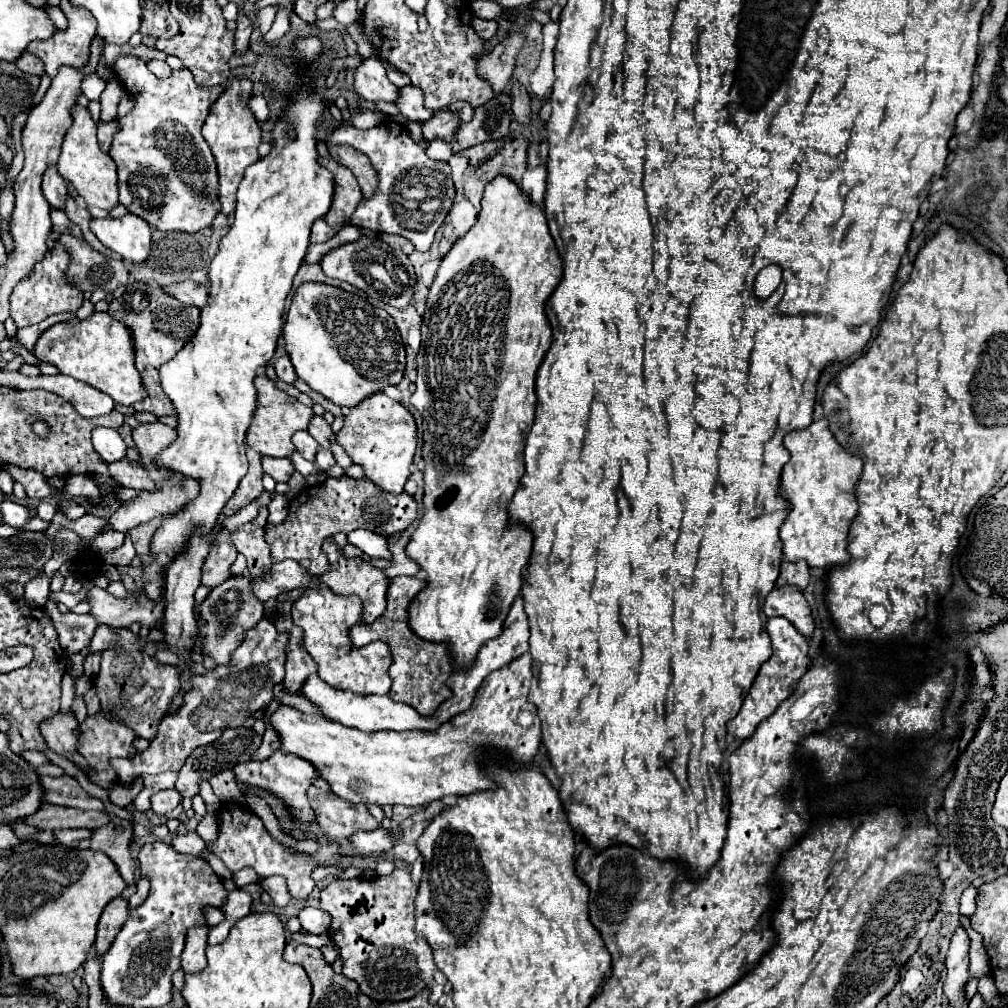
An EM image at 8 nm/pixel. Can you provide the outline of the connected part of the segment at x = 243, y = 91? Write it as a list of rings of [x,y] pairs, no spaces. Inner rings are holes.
[[[235,77],[231,85],[219,95],[211,105],[211,113],[203,125],[203,137],[209,143],[219,171],[219,203],[223,213],[235,211],[235,193],[241,183],[243,171],[259,159],[257,147],[261,143],[261,127],[249,109],[249,99],[253,95],[253,81],[247,77]]]

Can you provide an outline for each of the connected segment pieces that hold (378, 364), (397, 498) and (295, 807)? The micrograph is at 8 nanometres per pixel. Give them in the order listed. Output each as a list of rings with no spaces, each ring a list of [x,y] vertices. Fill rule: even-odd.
[[[305,281],[297,287],[287,321],[283,325],[283,347],[289,353],[289,359],[295,367],[295,373],[299,379],[303,379],[313,391],[321,393],[329,401],[341,407],[355,407],[359,405],[365,397],[383,391],[385,385],[397,385],[403,379],[403,369],[405,369],[405,347],[399,335],[399,329],[391,315],[385,309],[373,307],[359,295],[347,293],[339,287],[331,287],[325,283],[313,283]],[[377,341],[387,341],[391,343],[389,349],[377,349]]]
[[[347,475],[333,479],[327,477],[325,483],[301,489],[289,503],[289,515],[281,525],[265,525],[265,541],[271,549],[273,561],[293,559],[311,577],[319,577],[329,571],[325,553],[321,551],[323,541],[331,533],[349,533],[353,529],[369,529],[373,533],[393,533],[405,531],[417,517],[417,503],[411,495],[389,495],[367,479],[351,479]]]
[[[275,751],[273,757],[269,757],[267,761],[247,761],[237,765],[233,771],[241,783],[265,787],[281,801],[285,801],[291,807],[291,813],[295,815],[299,827],[307,827],[309,821],[313,819],[311,807],[307,807],[307,789],[311,787],[311,781],[319,777],[319,773],[313,769],[313,765],[309,765],[309,761],[301,761],[293,755],[283,755],[281,751]]]

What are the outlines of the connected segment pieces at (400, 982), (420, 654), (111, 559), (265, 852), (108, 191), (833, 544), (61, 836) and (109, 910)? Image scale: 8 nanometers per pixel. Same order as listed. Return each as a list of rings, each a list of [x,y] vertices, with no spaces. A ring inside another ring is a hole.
[[[397,867],[387,877],[373,877],[373,879],[337,879],[321,891],[321,909],[331,915],[331,929],[329,935],[341,953],[343,975],[353,979],[361,993],[373,997],[375,1001],[405,1001],[417,995],[421,989],[429,989],[431,1003],[445,993],[447,977],[437,969],[433,963],[433,953],[429,943],[421,933],[415,931],[415,917],[413,917],[413,901],[417,895],[417,885],[411,879],[407,869]]]
[[[395,577],[389,579],[387,587],[387,609],[385,613],[373,621],[373,623],[359,623],[351,627],[349,637],[355,647],[369,645],[373,641],[385,641],[389,645],[389,651],[393,655],[391,667],[389,667],[389,677],[393,679],[393,685],[389,689],[389,697],[393,701],[401,701],[411,705],[417,713],[421,715],[431,715],[437,705],[441,705],[445,699],[451,697],[451,689],[445,685],[453,665],[449,659],[447,645],[441,643],[427,643],[413,635],[413,631],[407,625],[407,607],[409,601],[425,587],[425,581],[417,577]]]
[[[125,533],[125,541],[124,544],[113,551],[107,552],[102,556],[102,561],[104,563],[107,562],[109,565],[116,566],[127,566],[130,565],[131,560],[136,556],[135,548],[133,547],[133,543],[130,539],[128,533]]]
[[[227,801],[227,803],[221,803],[221,807],[219,807],[219,837],[213,843],[207,843],[207,849],[213,855],[217,855],[225,863],[225,867],[233,873],[243,867],[253,867],[259,877],[283,875],[287,879],[287,889],[289,889],[291,897],[307,899],[315,889],[315,881],[311,879],[313,869],[321,867],[321,865],[335,865],[335,861],[339,861],[343,857],[343,849],[339,843],[329,841],[323,835],[315,835],[315,841],[319,843],[319,849],[311,857],[293,855],[291,851],[287,851],[279,841],[275,841],[267,833],[267,829],[263,827],[263,821],[253,811],[243,809],[235,801]]]
[[[75,105],[71,109],[73,123],[65,133],[63,145],[61,145],[61,155],[57,161],[57,171],[61,173],[63,179],[67,179],[83,197],[87,205],[99,207],[99,209],[113,209],[119,199],[117,199],[117,167],[113,165],[111,157],[99,149],[97,143],[97,123],[91,119],[89,111],[81,105]]]
[[[819,419],[805,429],[791,431],[783,443],[791,453],[791,459],[783,467],[781,491],[793,505],[789,517],[781,525],[785,557],[789,561],[803,559],[809,567],[831,567],[849,561],[847,535],[849,525],[857,515],[855,485],[863,471],[861,457],[847,453],[837,443],[829,431],[827,419]]]
[[[85,828],[54,830],[53,833],[58,842],[66,846],[70,846],[75,841],[88,839],[92,835],[92,831]]]
[[[117,897],[117,901],[111,901],[105,907],[105,913],[101,915],[101,921],[97,927],[97,941],[95,941],[97,955],[105,955],[105,951],[115,941],[123,923],[127,921],[127,917],[129,917],[129,907],[127,907],[127,901],[121,897]]]

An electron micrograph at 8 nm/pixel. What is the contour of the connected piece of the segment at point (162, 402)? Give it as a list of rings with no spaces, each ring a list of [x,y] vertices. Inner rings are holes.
[[[129,283],[119,297],[109,303],[109,315],[125,323],[135,335],[135,367],[141,373],[141,381],[147,389],[147,397],[133,405],[135,411],[149,411],[157,417],[175,415],[171,401],[165,397],[159,385],[159,367],[177,355],[177,349],[193,337],[199,325],[199,309],[193,305],[183,305],[161,287],[141,287],[141,283]]]

